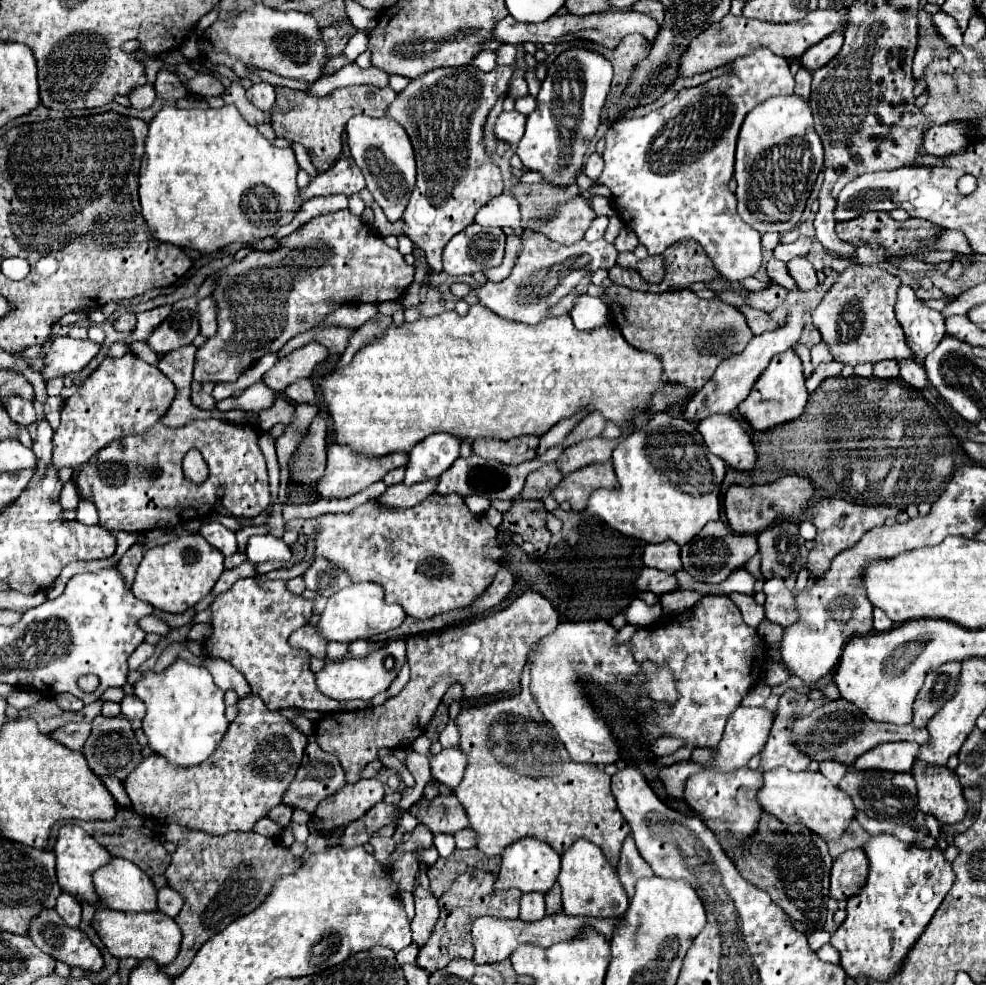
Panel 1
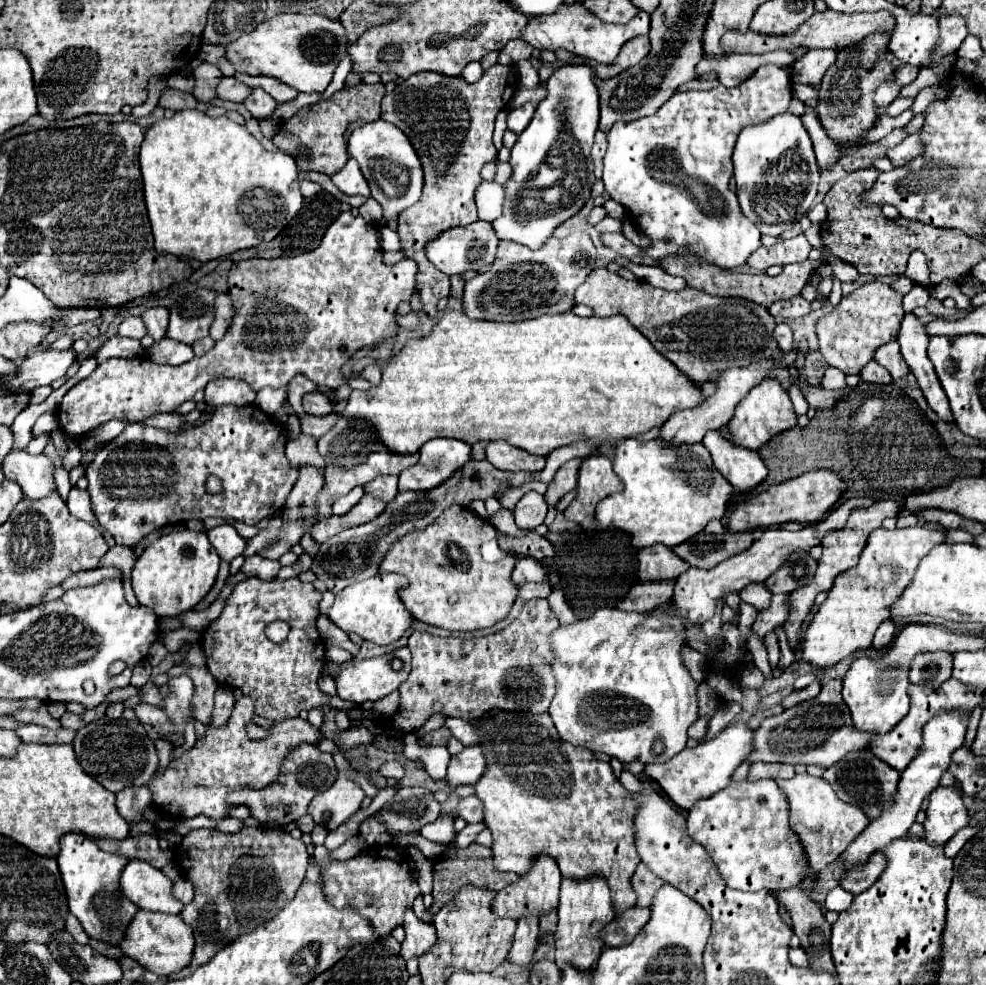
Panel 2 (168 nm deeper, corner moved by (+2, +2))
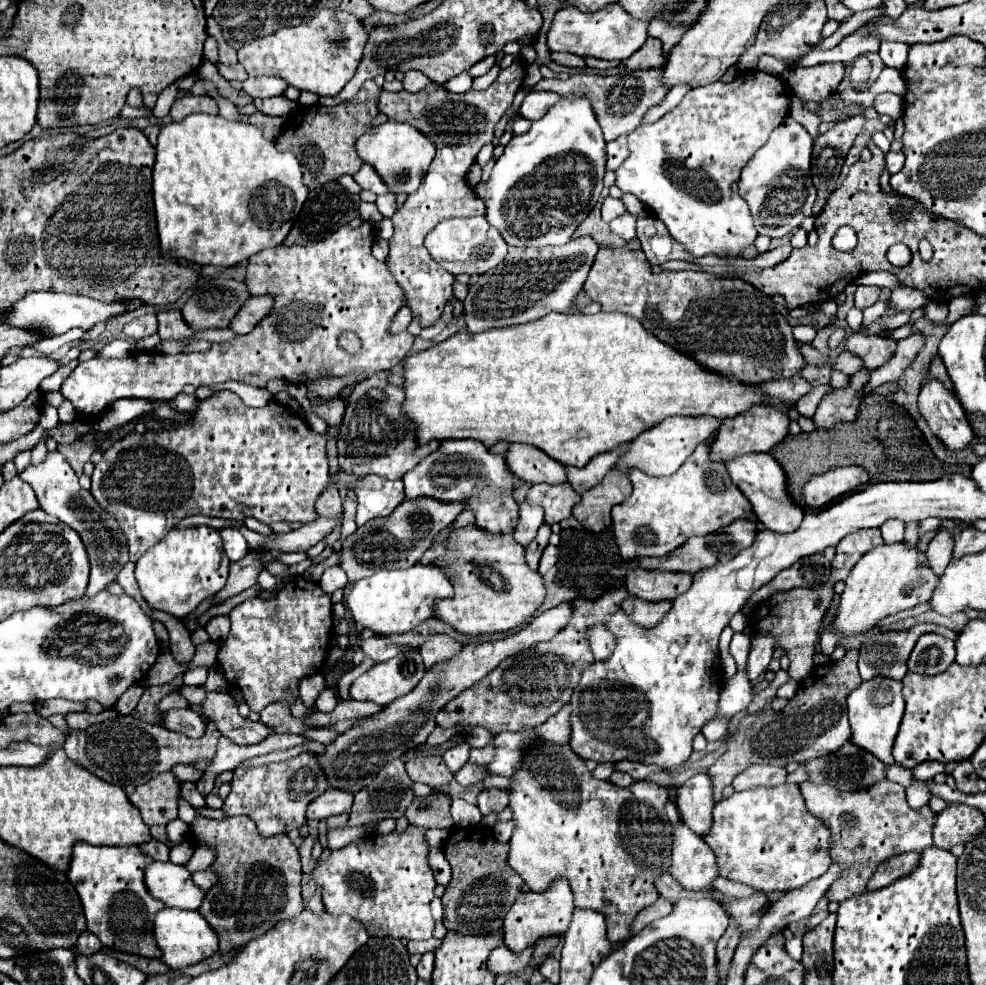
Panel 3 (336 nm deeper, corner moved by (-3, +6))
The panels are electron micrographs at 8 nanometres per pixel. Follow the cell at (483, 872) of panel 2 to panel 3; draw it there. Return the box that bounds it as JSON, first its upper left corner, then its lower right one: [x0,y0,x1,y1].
[444,825,530,933]

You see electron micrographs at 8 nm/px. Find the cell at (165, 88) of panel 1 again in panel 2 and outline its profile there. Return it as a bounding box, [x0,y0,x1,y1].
[159,89,197,111]

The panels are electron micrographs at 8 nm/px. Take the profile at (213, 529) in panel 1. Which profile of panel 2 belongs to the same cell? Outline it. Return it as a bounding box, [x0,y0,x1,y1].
[207,525,247,561]

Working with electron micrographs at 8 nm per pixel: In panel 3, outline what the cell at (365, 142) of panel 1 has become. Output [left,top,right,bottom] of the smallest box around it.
[356,121,434,195]

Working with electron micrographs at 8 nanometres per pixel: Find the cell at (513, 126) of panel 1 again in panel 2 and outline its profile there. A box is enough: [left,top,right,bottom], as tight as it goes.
[507,103,535,135]

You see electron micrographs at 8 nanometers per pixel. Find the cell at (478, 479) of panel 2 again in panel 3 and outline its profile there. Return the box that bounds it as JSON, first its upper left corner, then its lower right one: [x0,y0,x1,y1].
[340,499,466,583]

